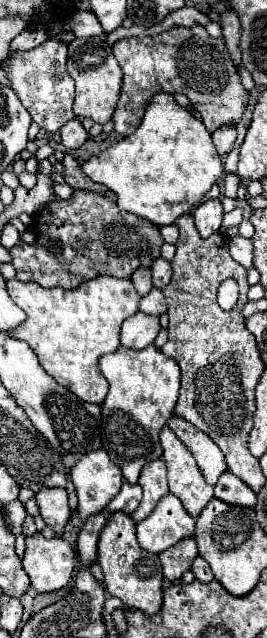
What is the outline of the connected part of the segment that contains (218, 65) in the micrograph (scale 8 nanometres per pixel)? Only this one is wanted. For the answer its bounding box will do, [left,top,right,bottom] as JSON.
[112,25,248,135]

